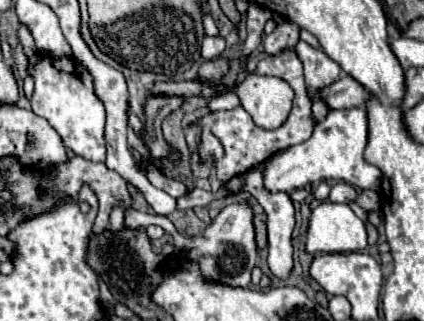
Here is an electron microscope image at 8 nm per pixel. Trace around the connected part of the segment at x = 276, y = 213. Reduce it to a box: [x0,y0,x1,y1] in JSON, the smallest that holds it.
[244,169,294,280]

